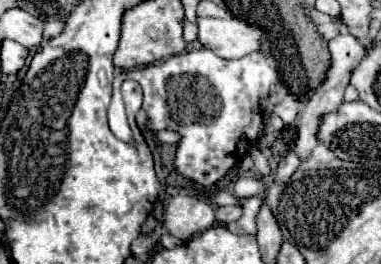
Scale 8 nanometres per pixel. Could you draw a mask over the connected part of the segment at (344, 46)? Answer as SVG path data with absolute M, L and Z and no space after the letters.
M351 34L347 36L335 36L333 40L329 40L329 52L331 52L331 58L333 58L333 64L327 72L327 78L325 82L317 88L317 92L309 98L307 106L305 106L305 112L301 116L301 122L299 122L299 136L297 136L297 142L295 142L295 154L299 156L299 160L307 160L313 152L313 148L319 144L319 138L317 138L317 132L319 132L319 122L323 118L323 114L329 114L329 112L335 112L341 102L343 102L343 92L349 84L349 76L351 72L357 68L359 60L365 56L365 46Z

